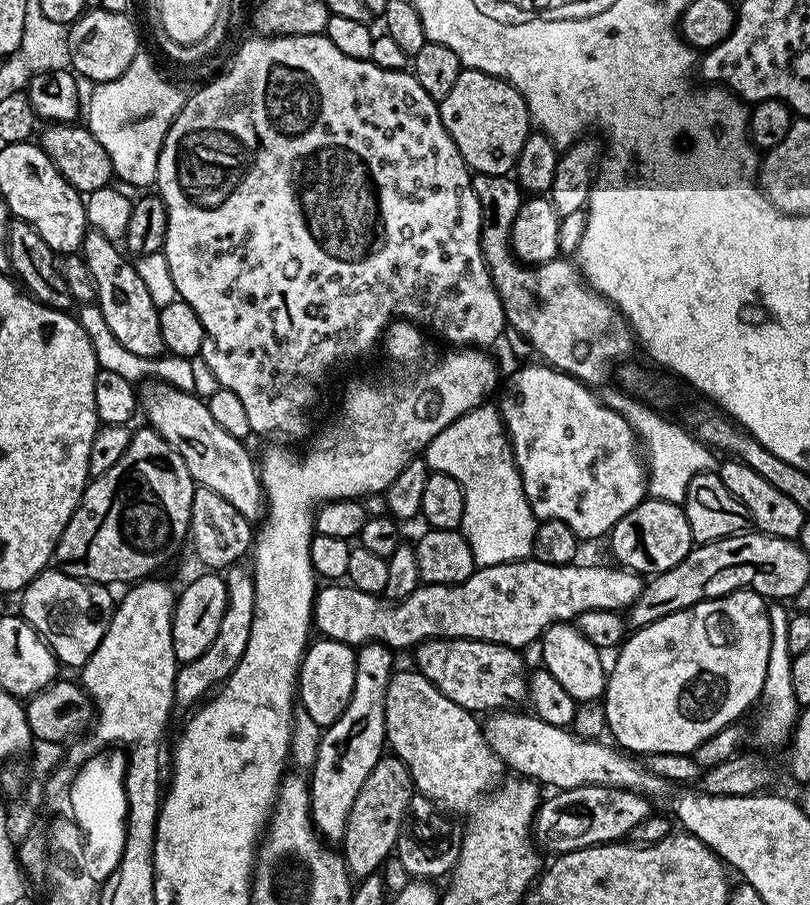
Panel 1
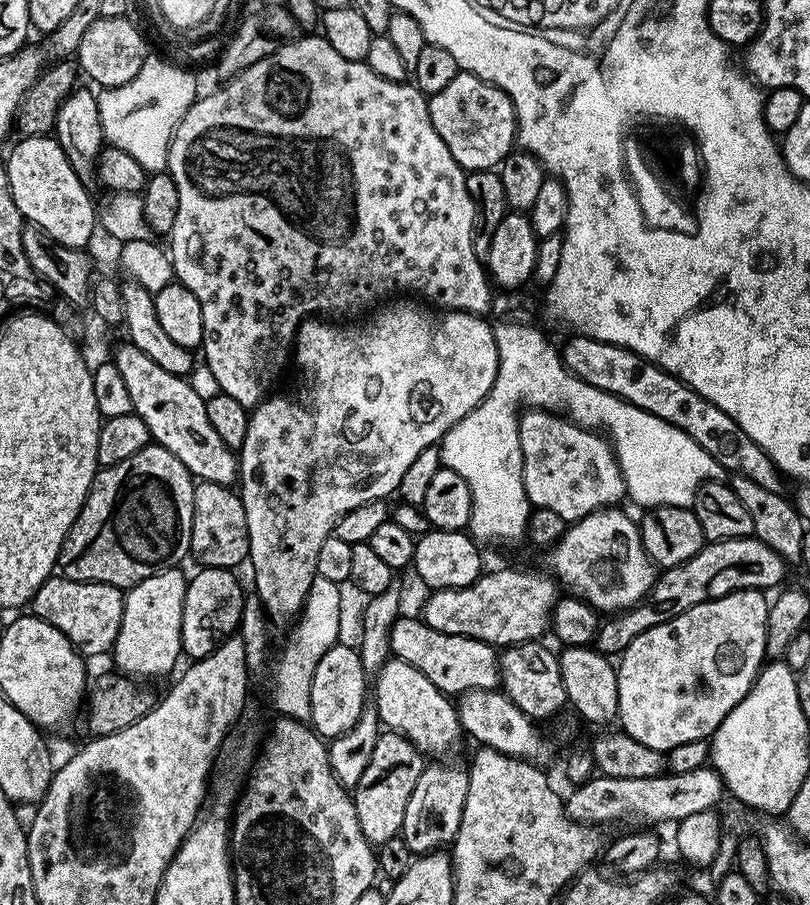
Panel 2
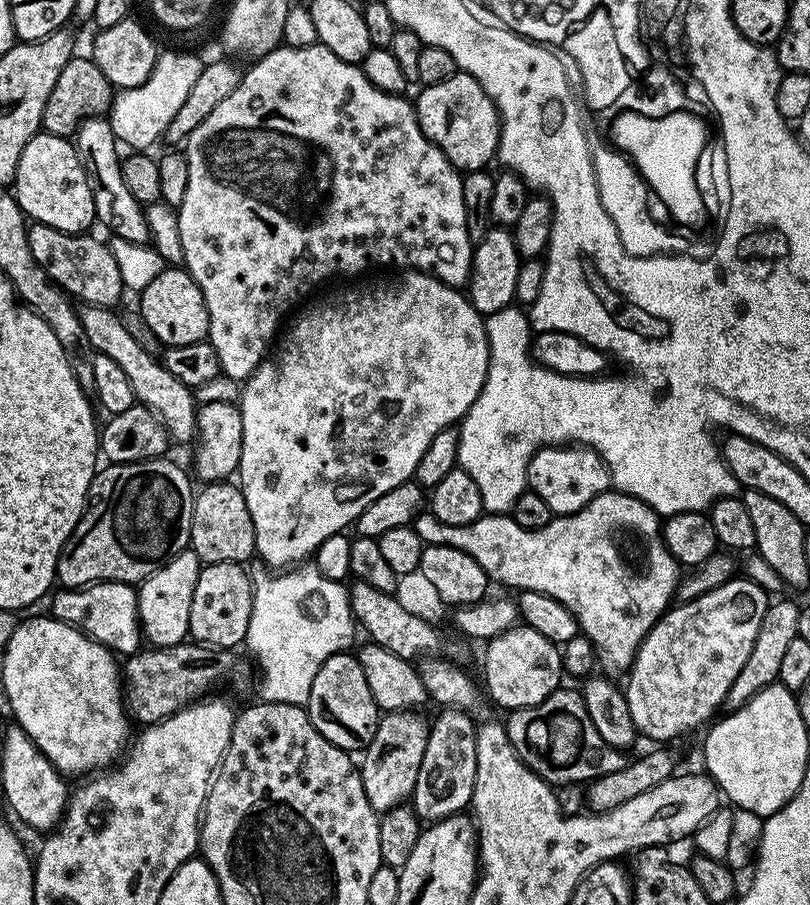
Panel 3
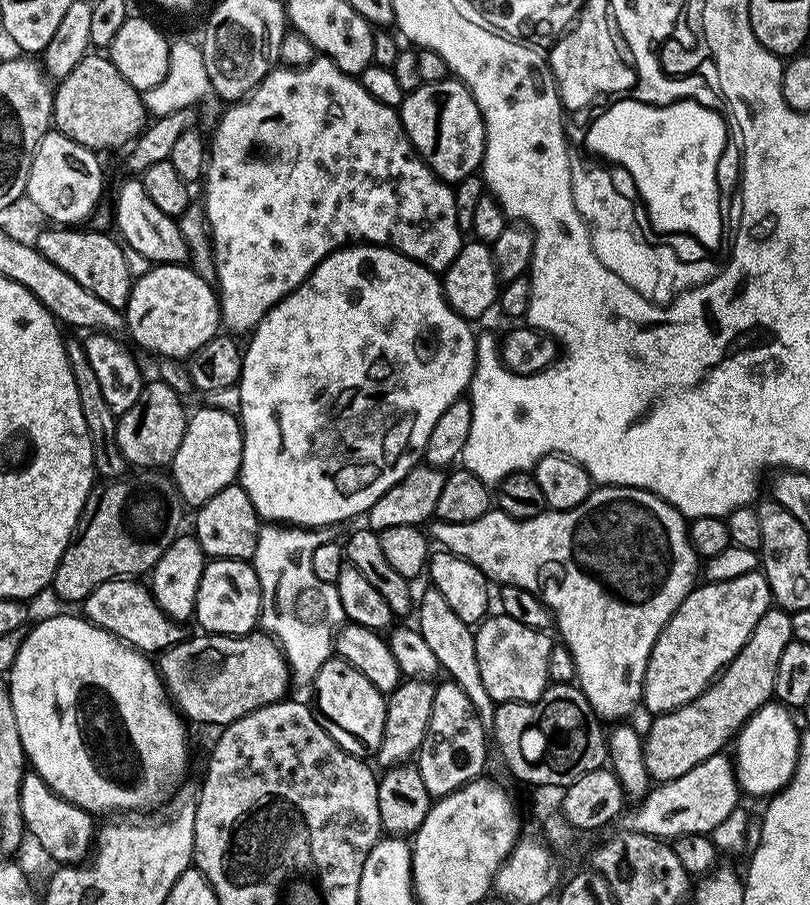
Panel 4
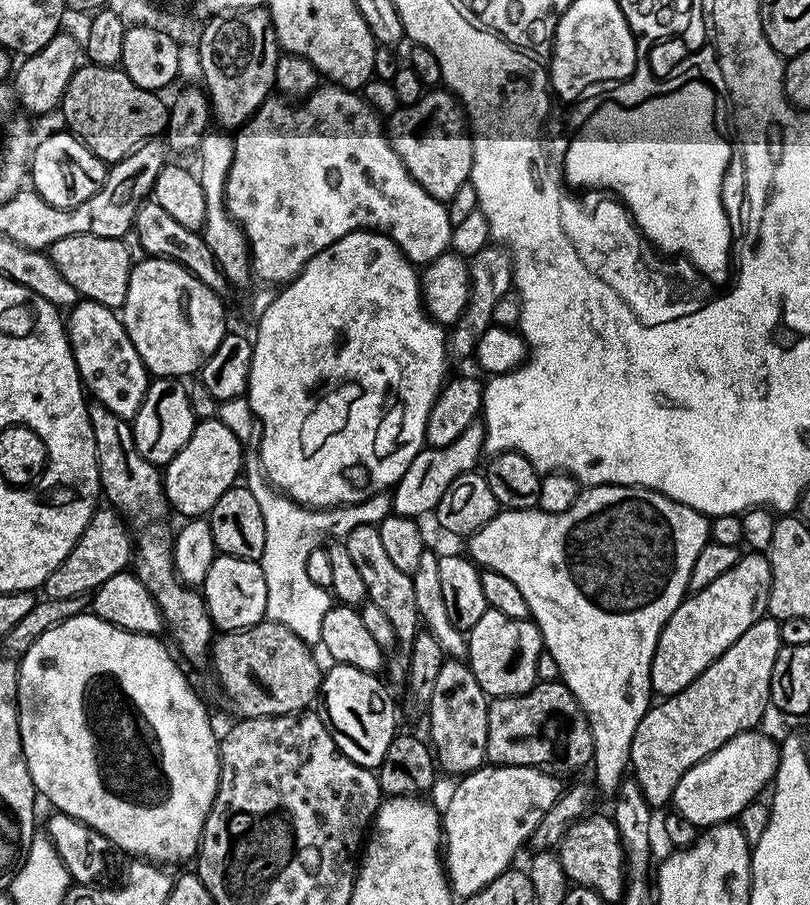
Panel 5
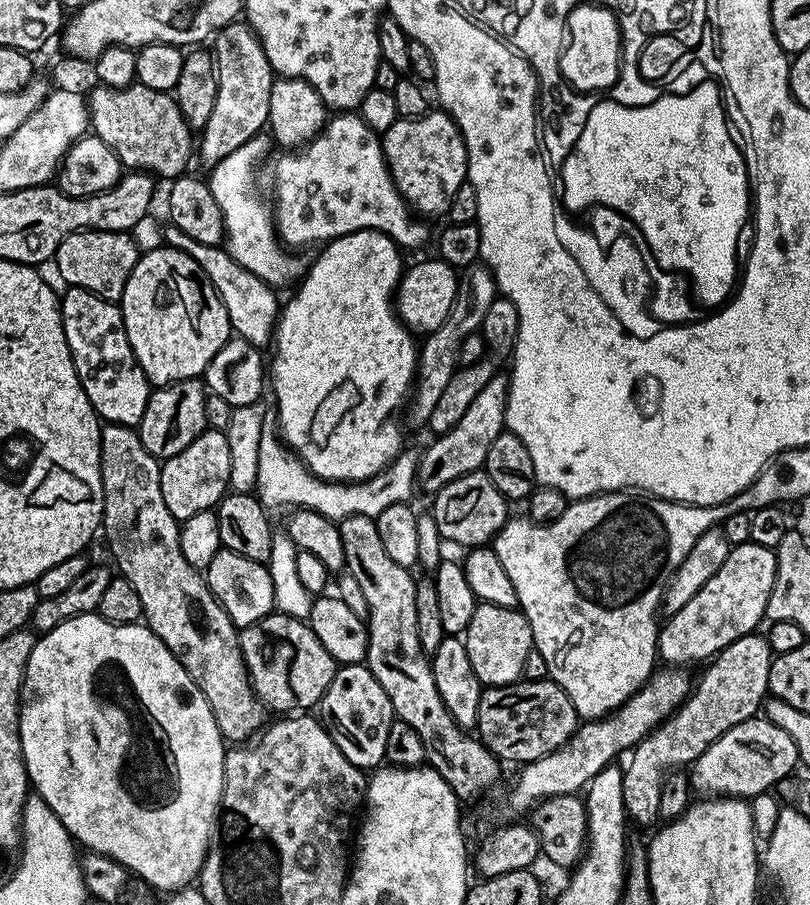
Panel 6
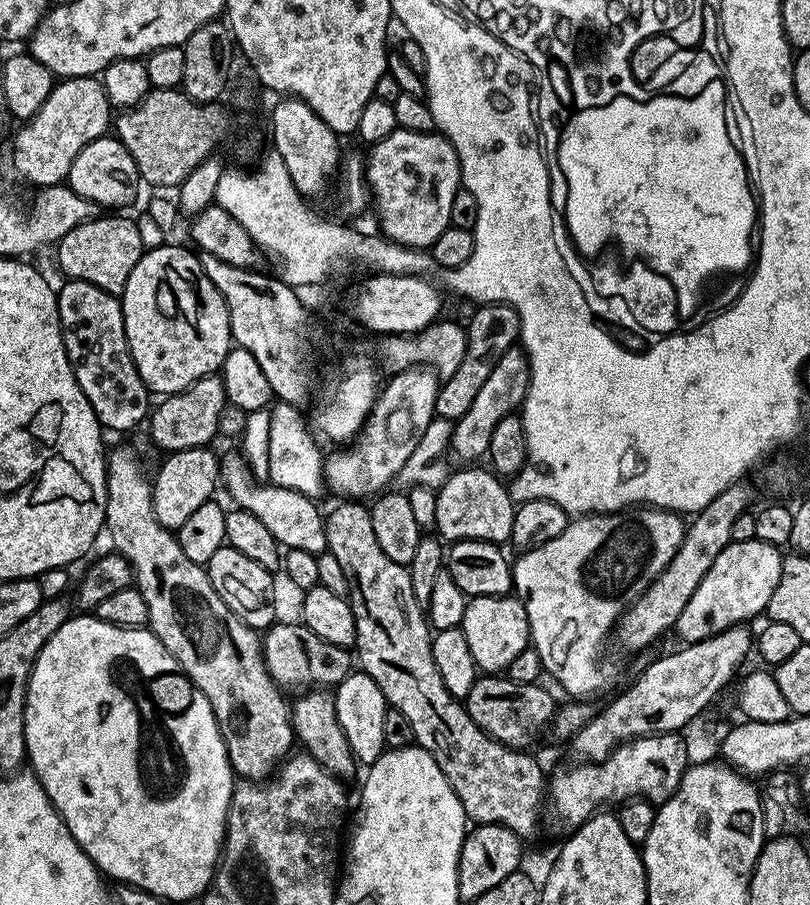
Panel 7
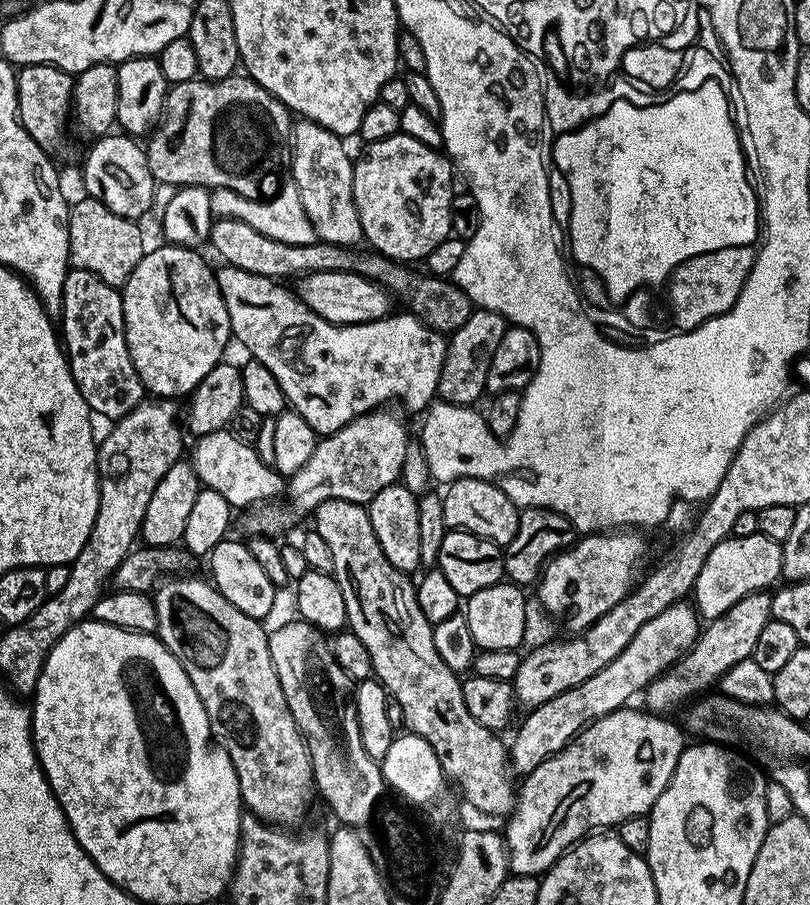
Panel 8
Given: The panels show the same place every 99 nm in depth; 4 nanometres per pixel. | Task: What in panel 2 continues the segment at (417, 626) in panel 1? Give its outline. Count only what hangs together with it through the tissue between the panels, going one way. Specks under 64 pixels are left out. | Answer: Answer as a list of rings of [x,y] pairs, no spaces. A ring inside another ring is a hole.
[[[500,568],[497,572],[485,571],[470,586],[465,588],[441,588],[433,591],[424,604],[422,619],[431,628],[442,634],[458,634],[466,638],[481,640],[503,650],[514,644],[525,644],[528,640],[539,641],[552,622],[552,608],[558,599],[558,584],[547,571],[531,572],[528,568]]]

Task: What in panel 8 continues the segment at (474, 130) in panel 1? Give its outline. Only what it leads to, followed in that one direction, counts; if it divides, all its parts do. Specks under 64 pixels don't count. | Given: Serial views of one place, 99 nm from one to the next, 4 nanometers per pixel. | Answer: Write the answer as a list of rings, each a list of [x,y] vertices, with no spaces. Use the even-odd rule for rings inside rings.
[[[397,134],[390,138],[371,141],[368,148],[359,157],[355,157],[354,170],[354,206],[358,206],[358,218],[362,222],[364,240],[371,251],[388,256],[393,262],[427,261],[430,250],[438,242],[452,235],[450,206],[454,195],[452,171],[454,165],[443,151],[422,146],[418,138]]]

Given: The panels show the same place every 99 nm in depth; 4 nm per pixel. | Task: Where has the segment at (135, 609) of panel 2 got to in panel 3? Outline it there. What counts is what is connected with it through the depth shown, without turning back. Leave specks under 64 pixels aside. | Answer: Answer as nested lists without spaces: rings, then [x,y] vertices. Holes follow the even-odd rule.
[[[191,550],[180,552],[166,562],[154,574],[140,581],[136,597],[142,636],[149,645],[169,648],[189,639],[190,602],[194,602],[194,586],[198,586],[198,574],[202,561]]]

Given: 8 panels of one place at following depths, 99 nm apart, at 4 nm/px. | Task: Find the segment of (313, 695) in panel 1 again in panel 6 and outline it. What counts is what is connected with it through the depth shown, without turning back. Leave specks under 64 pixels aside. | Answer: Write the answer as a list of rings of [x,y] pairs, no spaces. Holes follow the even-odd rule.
[[[367,663],[337,667],[326,694],[320,699],[318,719],[330,738],[334,738],[334,746],[338,746],[354,766],[376,770],[385,763],[386,738],[394,713],[390,698],[386,698],[386,690],[378,686],[378,678],[374,678]]]

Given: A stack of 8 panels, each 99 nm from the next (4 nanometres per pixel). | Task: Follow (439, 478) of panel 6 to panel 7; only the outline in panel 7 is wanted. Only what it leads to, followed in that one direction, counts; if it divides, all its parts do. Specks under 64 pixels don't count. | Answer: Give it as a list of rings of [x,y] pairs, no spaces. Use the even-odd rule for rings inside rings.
[[[513,346],[498,358],[494,371],[486,377],[482,390],[478,390],[470,410],[462,414],[460,420],[455,421],[450,428],[450,452],[457,456],[460,462],[476,462],[479,458],[487,457],[490,438],[494,435],[494,426],[502,422],[502,418],[513,415],[523,405],[528,393],[528,383],[532,380],[532,371],[528,369],[528,355],[523,347]]]

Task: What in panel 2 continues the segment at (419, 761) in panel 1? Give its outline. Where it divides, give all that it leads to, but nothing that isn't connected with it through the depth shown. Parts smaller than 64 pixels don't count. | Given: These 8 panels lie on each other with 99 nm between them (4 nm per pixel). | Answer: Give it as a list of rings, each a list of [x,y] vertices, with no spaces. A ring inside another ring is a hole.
[[[389,658],[374,676],[374,707],[385,729],[402,734],[425,754],[448,752],[462,737],[457,705],[422,670]],[[452,703],[452,704],[451,704]]]

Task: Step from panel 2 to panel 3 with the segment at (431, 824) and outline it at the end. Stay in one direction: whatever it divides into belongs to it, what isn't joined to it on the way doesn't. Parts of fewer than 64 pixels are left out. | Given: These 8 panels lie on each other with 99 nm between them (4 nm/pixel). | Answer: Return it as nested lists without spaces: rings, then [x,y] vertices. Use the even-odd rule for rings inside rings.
[[[441,707],[436,721],[431,721],[426,742],[426,754],[422,754],[422,766],[418,770],[418,782],[410,797],[410,805],[421,821],[435,822],[447,816],[463,813],[471,805],[474,794],[474,774],[478,770],[476,757],[477,721],[472,721],[463,708]]]

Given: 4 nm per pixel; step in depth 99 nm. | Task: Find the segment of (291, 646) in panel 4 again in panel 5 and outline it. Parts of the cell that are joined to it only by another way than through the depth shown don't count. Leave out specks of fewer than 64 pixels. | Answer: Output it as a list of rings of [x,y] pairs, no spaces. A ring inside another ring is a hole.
[[[256,438],[248,440],[244,448],[242,472],[245,477],[248,475],[246,486],[250,490],[250,494],[254,494],[258,507],[262,509],[262,522],[266,522],[266,550],[262,550],[262,558],[258,562],[262,566],[262,574],[266,578],[267,619],[286,626],[294,634],[298,634],[298,638],[305,640],[309,646],[319,645],[322,634],[322,618],[326,618],[326,614],[334,606],[334,600],[329,589],[314,586],[314,582],[310,582],[310,578],[306,574],[306,558],[310,558],[310,550],[321,547],[329,538],[348,536],[350,530],[354,530],[354,526],[366,526],[367,524],[379,526],[392,512],[392,497],[388,492],[379,492],[362,502],[341,504],[339,508],[309,508],[299,504],[284,493],[277,492],[269,484],[268,478],[260,466],[260,441]]]

